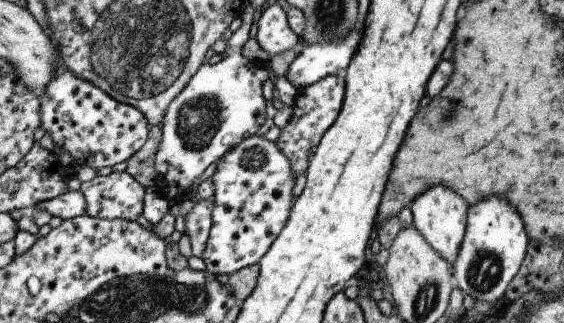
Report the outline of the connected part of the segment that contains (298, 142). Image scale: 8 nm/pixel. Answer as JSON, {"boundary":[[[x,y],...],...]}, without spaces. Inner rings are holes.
{"boundary":[[[334,74],[327,75],[296,91],[292,103],[291,119],[280,129],[279,137],[274,141],[277,149],[289,159],[293,177],[301,175],[308,165],[306,154],[312,147],[317,147],[320,137],[327,131],[327,128],[335,121],[343,103],[345,93],[345,80]]]}

